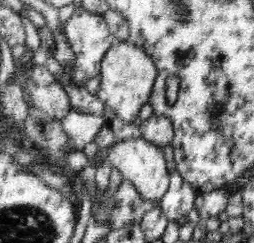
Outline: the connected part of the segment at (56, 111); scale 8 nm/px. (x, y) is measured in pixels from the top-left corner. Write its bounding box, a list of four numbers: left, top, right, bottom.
[26,79,70,121]

